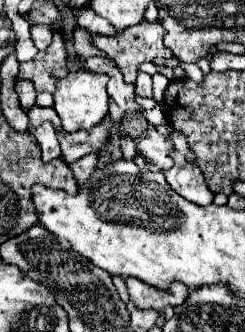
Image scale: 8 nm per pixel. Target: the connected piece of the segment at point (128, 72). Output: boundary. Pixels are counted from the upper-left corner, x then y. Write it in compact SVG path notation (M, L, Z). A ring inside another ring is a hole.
M141 22L117 36L93 36L93 46L117 62L129 84L135 82L141 62L157 56L173 56L173 52L163 44L163 28L159 22Z

